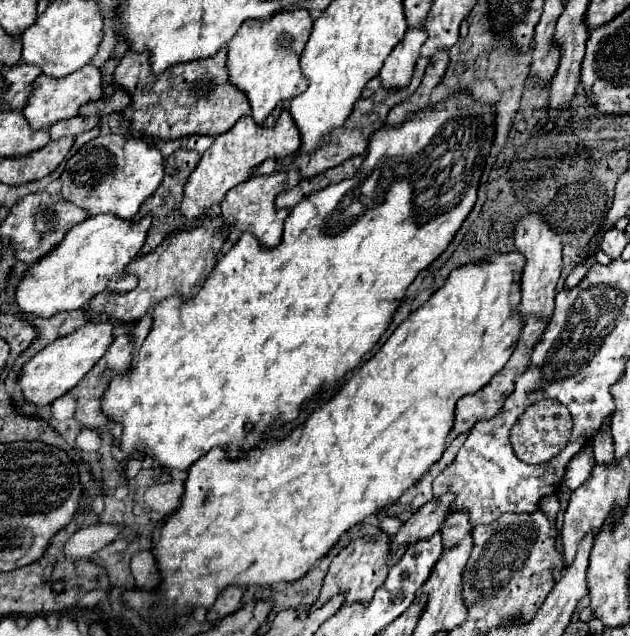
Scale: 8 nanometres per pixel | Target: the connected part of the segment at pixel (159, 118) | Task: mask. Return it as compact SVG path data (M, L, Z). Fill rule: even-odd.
M221 48L221 52L217 52L217 56L213 56L213 60L195 60L193 64L177 64L173 68L167 68L165 74L161 76L153 76L151 68L149 68L149 58L145 54L137 54L137 52L127 52L121 60L121 64L115 68L113 74L113 82L125 90L131 96L131 104L121 112L127 120L129 120L129 132L131 134L139 134L145 140L177 140L177 138L185 138L185 136L219 136L223 132L227 132L229 128L233 128L233 124L241 118L251 114L249 110L249 102L247 98L229 84L227 80L227 50Z

